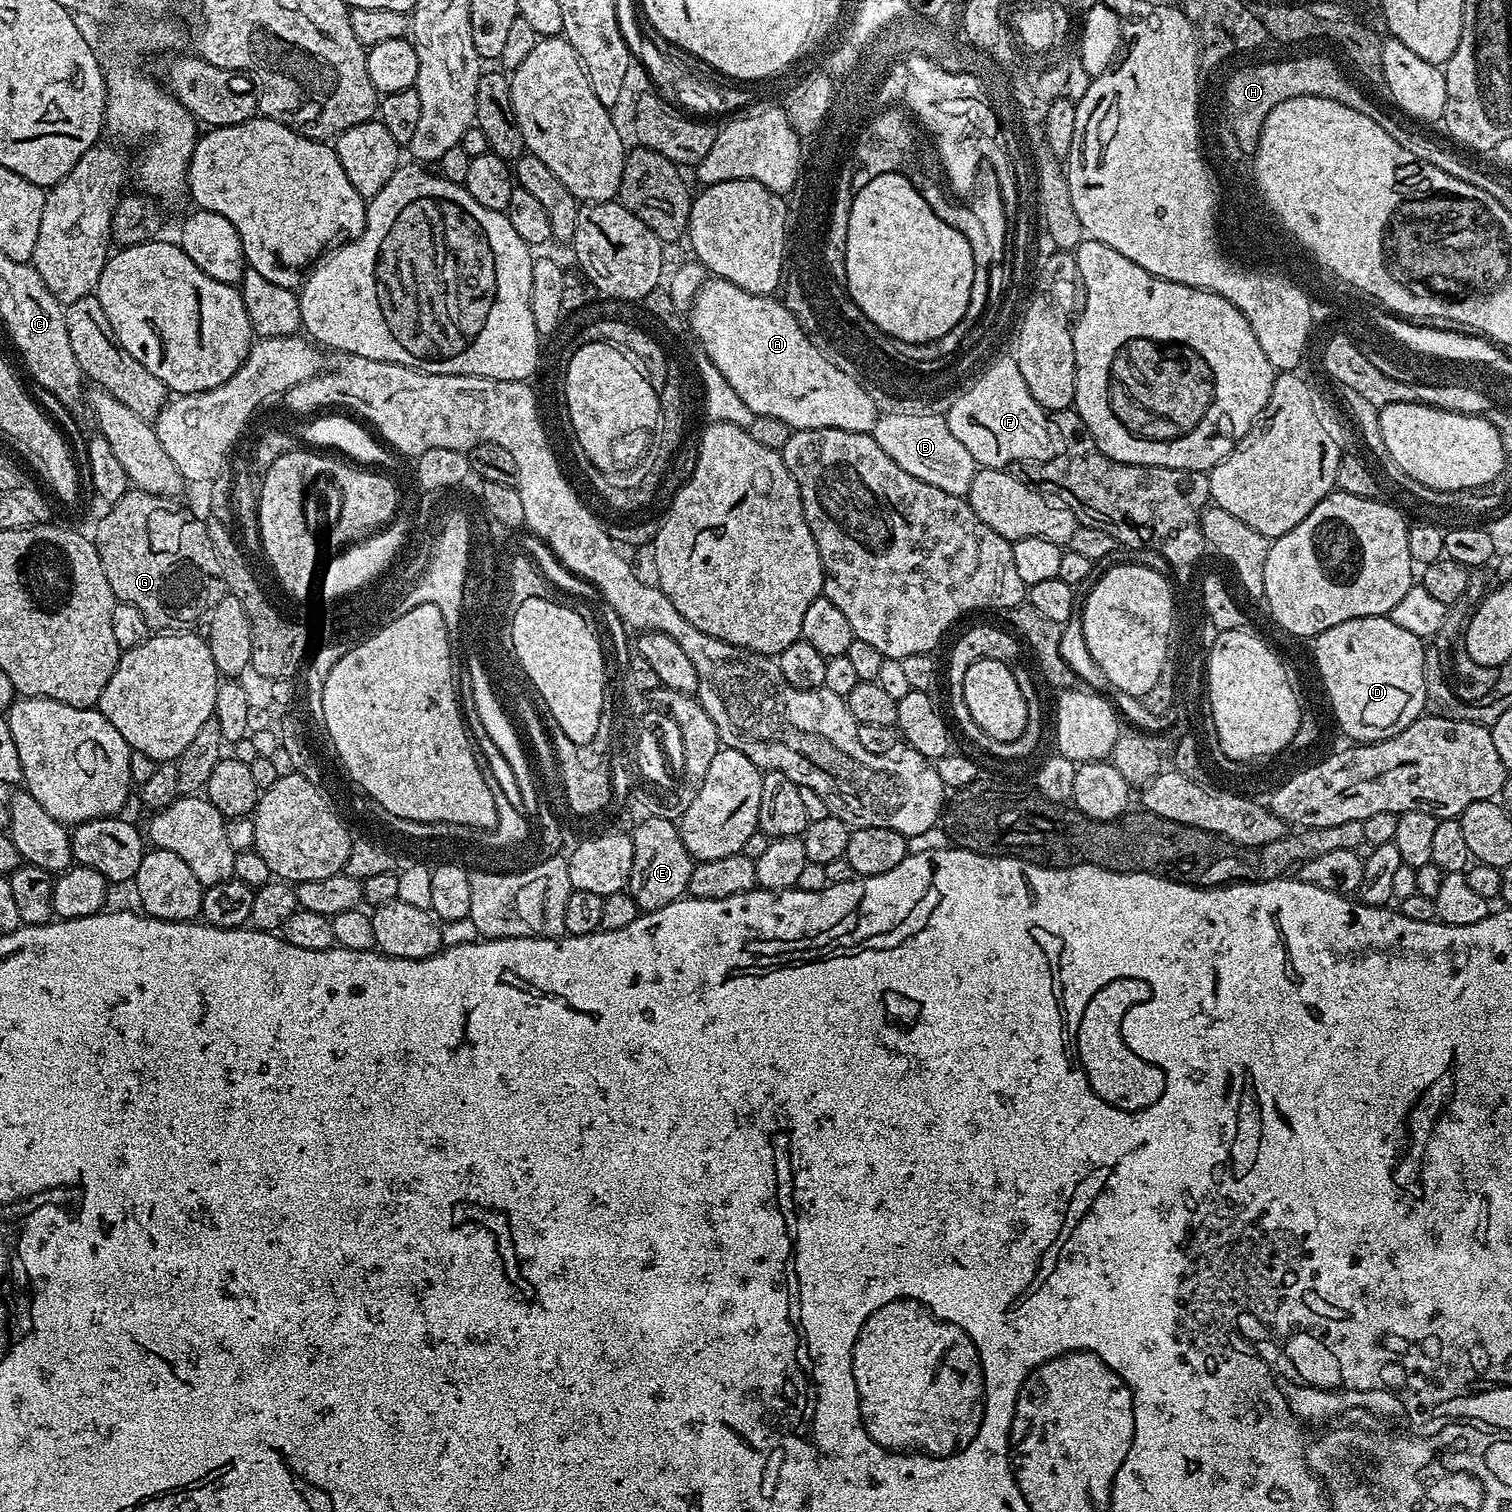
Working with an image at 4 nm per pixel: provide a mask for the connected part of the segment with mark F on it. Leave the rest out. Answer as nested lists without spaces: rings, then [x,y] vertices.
[[[1015,361],[997,364],[972,392],[961,391],[957,396],[957,400],[946,411],[950,434],[954,434],[954,438],[958,438],[962,446],[966,446],[966,450],[970,450],[980,468],[1007,469],[1019,460],[1043,462],[1053,455],[1049,413],[1038,406],[1038,402],[1034,402],[1034,394],[1030,394],[1030,386],[1026,386],[1026,381],[1022,379],[1022,370],[1018,370]]]

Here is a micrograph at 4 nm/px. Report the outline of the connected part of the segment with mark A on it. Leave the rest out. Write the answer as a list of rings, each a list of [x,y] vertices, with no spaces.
[[[713,278],[700,292],[700,300],[694,301],[694,331],[700,332],[700,340],[708,344],[708,352],[720,368],[724,368],[726,382],[734,386],[734,394],[750,406],[755,416],[778,418],[793,430],[802,428],[833,428],[851,432],[871,433],[876,424],[878,409],[876,400],[859,384],[856,376],[844,373],[828,361],[811,344],[783,299],[775,295],[759,296],[726,282]]]

